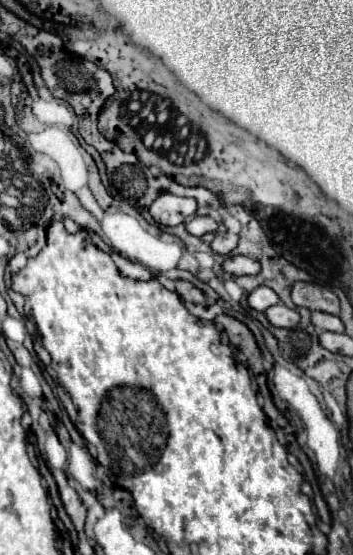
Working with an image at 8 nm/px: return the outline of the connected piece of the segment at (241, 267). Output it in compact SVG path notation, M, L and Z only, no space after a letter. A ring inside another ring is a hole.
M231 255L223 261L223 271L227 275L233 275L233 277L243 277L243 275L257 275L259 273L259 263L251 257L243 257L243 255Z

